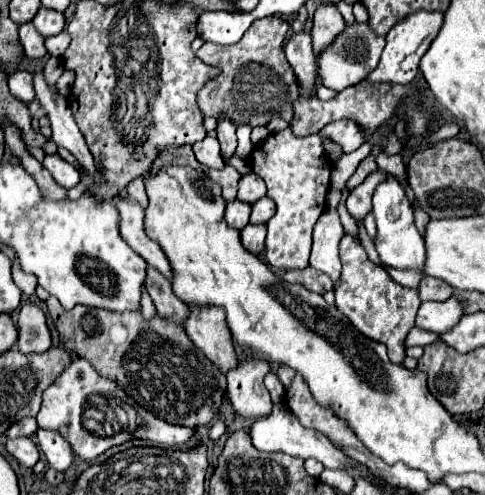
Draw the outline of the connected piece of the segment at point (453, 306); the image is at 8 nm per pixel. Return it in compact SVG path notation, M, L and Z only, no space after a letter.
M450 296L444 302L422 302L416 317L416 327L444 333L460 322L464 316L464 302Z

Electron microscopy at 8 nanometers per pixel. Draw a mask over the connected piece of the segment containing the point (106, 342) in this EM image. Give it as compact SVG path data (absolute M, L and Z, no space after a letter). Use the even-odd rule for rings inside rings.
M50 296L46 304L64 348L88 360L100 376L116 382L130 398L134 398L148 412L156 414L156 418L196 428L210 422L218 414L226 392L224 374L204 356L202 350L194 346L194 342L190 342L182 326L166 322L158 316L144 322L140 312L118 314L90 306L74 306L72 310L64 310L54 296ZM112 322L116 330L124 328L126 334L120 338L112 336Z

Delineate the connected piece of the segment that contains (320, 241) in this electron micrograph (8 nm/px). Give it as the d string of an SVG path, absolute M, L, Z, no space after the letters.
M336 208L324 210L324 214L318 218L314 226L314 244L312 244L312 256L310 266L314 266L320 272L326 272L334 284L340 278L340 256L338 256L338 242L344 234L344 228L340 224Z

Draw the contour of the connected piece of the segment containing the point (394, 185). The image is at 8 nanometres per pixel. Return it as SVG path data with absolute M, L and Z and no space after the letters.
M390 176L386 182L382 182L372 198L372 214L376 218L378 234L376 234L376 250L380 254L380 260L392 268L398 270L412 270L418 272L420 276L424 274L424 258L426 258L426 248L424 248L424 238L414 226L414 214L412 206L404 194L404 188L398 184L394 176Z

